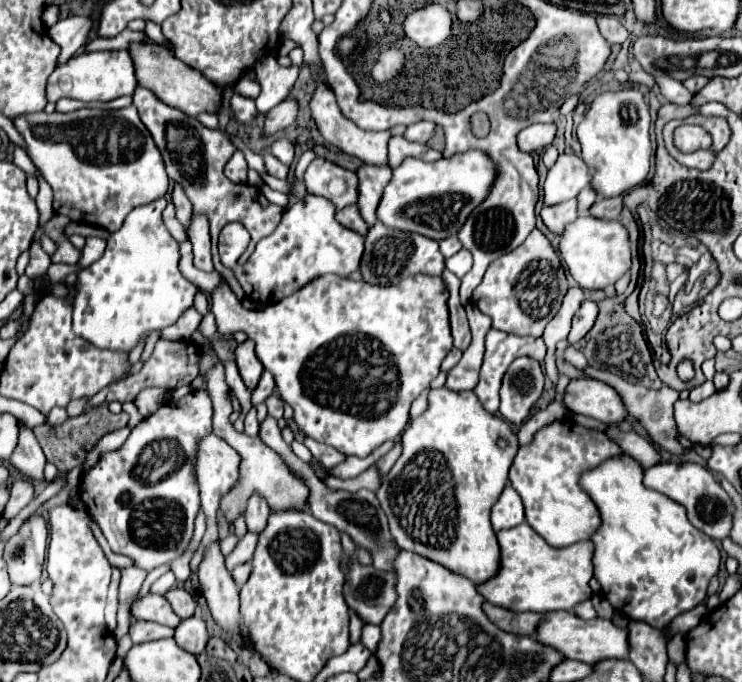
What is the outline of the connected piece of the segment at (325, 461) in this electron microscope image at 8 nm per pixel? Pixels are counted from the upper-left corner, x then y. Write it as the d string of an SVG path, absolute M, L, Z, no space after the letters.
M306 438L304 444L306 444L306 448L312 452L312 456L314 456L326 470L332 470L334 466L338 466L340 462L346 460L346 456L344 456L342 452L338 452L336 448L326 446L326 444L320 444L320 442L312 440L312 438Z

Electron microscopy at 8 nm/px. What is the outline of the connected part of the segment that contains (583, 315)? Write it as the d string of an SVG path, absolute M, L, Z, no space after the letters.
M584 300L578 314L572 320L572 330L570 330L568 342L576 344L580 338L584 338L590 332L590 328L594 326L596 318L598 318L598 304L590 302L590 300Z

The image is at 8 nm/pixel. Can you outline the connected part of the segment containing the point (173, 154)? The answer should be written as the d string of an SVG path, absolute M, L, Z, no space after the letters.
M140 86L134 92L134 106L138 108L138 114L144 122L144 126L150 130L150 134L152 134L152 138L154 138L160 154L162 154L168 178L184 188L184 194L188 196L194 214L204 214L210 222L214 268L224 276L224 280L228 282L228 286L232 288L236 298L244 300L244 290L236 282L234 272L228 270L218 258L218 250L216 250L218 232L230 222L240 222L246 226L246 230L250 232L250 244L238 260L238 264L244 264L250 258L256 242L264 236L270 236L276 230L276 226L280 224L280 218L282 218L282 208L276 204L270 204L258 188L248 186L248 184L246 186L244 184L232 184L224 176L222 170L224 170L228 158L236 152L236 146L232 144L230 136L224 134L220 128L216 128L216 130L206 128L196 116L188 116L182 110L176 110L176 108L164 104L150 90L140 88Z

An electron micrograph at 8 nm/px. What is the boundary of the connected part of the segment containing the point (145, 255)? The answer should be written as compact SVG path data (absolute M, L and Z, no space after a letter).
M158 198L150 204L132 210L126 216L122 228L110 234L104 256L78 274L78 282L76 282L78 296L74 298L74 332L80 338L92 342L98 348L130 352L144 334L150 334L154 330L160 332L168 328L180 318L180 314L186 308L192 306L196 286L188 282L178 270L178 260L180 260L178 242L160 222L160 212L164 208L166 208L166 198Z

